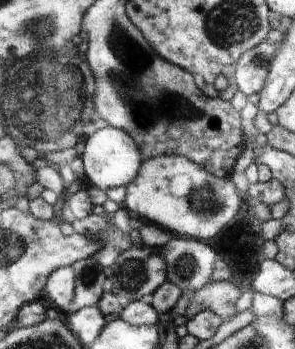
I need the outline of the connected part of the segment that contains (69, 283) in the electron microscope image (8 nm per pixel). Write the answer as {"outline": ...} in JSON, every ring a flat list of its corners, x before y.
{"outline":[[75,266,62,267,49,278,44,294,45,299,53,306,67,313,71,309,73,301,75,301,77,278,78,272]]}

